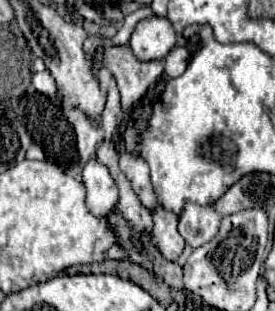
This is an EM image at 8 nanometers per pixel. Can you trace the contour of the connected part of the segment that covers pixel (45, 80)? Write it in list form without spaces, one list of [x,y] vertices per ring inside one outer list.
[[[49,71],[35,73],[35,75],[31,77],[31,87],[33,87],[35,91],[39,91],[39,93],[51,97],[51,99],[55,99],[55,91],[57,91],[57,87],[55,87],[55,81],[53,81],[53,77],[49,75]]]

